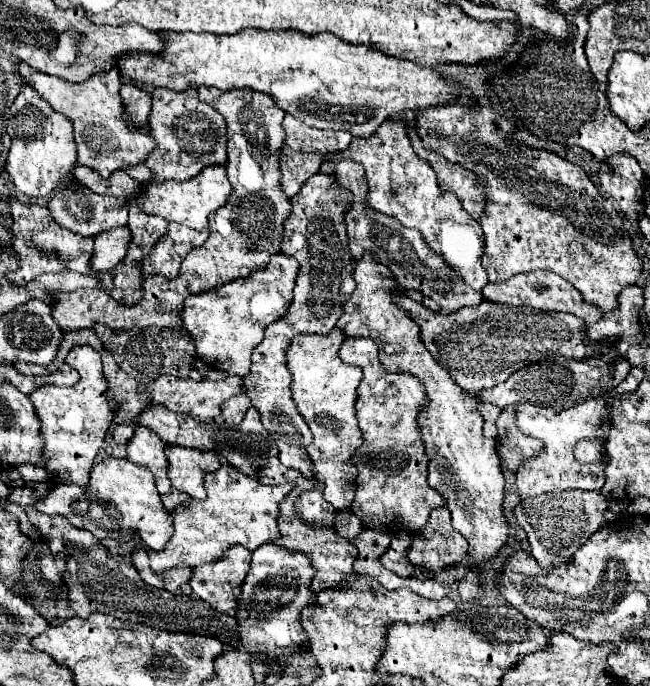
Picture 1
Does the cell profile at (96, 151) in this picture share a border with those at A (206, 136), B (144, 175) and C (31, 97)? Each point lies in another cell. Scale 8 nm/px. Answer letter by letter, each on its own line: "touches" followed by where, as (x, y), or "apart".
A: touches (154, 144)
B: touches (134, 165)
C: touches (57, 112)

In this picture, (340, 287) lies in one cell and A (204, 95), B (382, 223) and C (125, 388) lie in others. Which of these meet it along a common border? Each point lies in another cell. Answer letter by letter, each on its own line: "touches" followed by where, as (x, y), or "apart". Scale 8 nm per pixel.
A: touches (283, 223)
B: touches (345, 213)
C: touches (243, 385)

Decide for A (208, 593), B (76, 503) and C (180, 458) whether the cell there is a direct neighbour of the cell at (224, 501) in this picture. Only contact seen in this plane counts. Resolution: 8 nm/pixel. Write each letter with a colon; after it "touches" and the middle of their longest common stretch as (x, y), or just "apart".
A: touches (224, 554)
B: touches (169, 537)
C: touches (204, 485)

